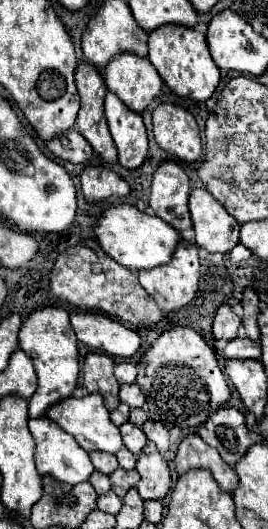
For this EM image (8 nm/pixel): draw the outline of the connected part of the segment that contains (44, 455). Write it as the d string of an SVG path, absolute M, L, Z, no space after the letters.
M41 417L41 419L29 419L29 431L35 439L35 465L37 465L37 471L41 475L51 475L55 477L57 481L63 481L63 483L83 483L91 477L91 473L95 471L87 451L83 451L77 441L65 433L57 423L49 421L47 417Z

